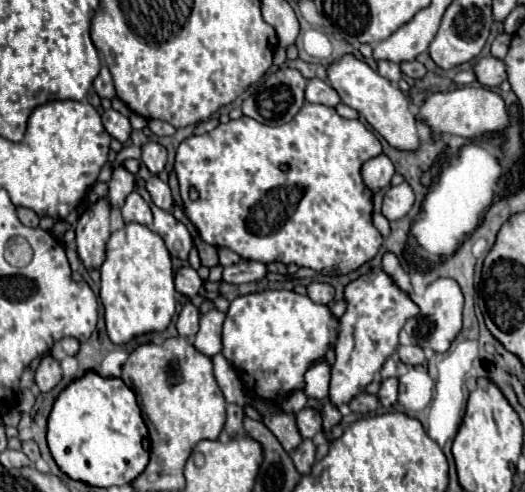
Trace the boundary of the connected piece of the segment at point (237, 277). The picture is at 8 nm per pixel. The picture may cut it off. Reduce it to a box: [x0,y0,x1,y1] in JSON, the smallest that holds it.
[223,261,267,283]

